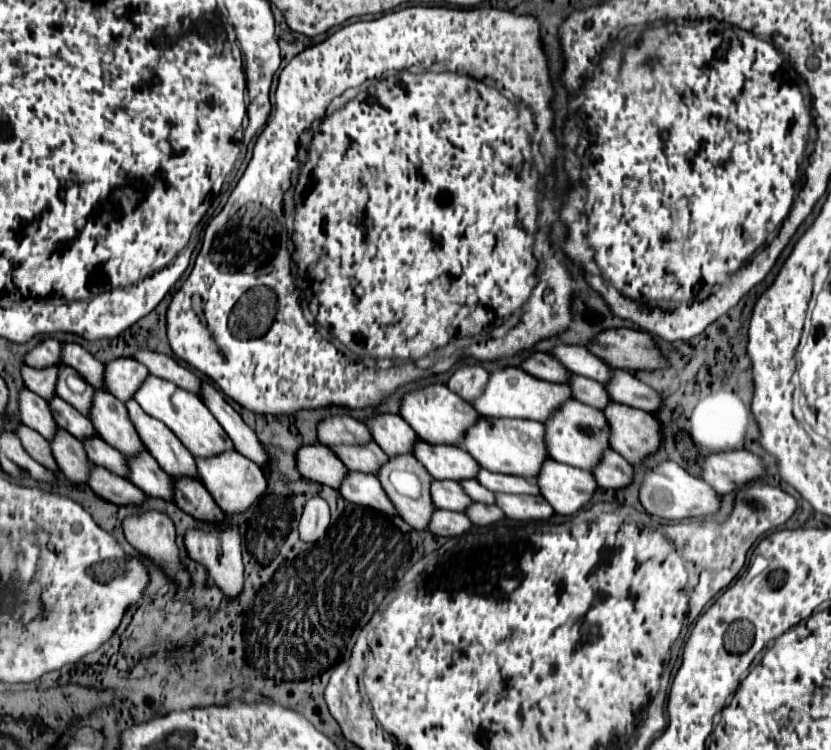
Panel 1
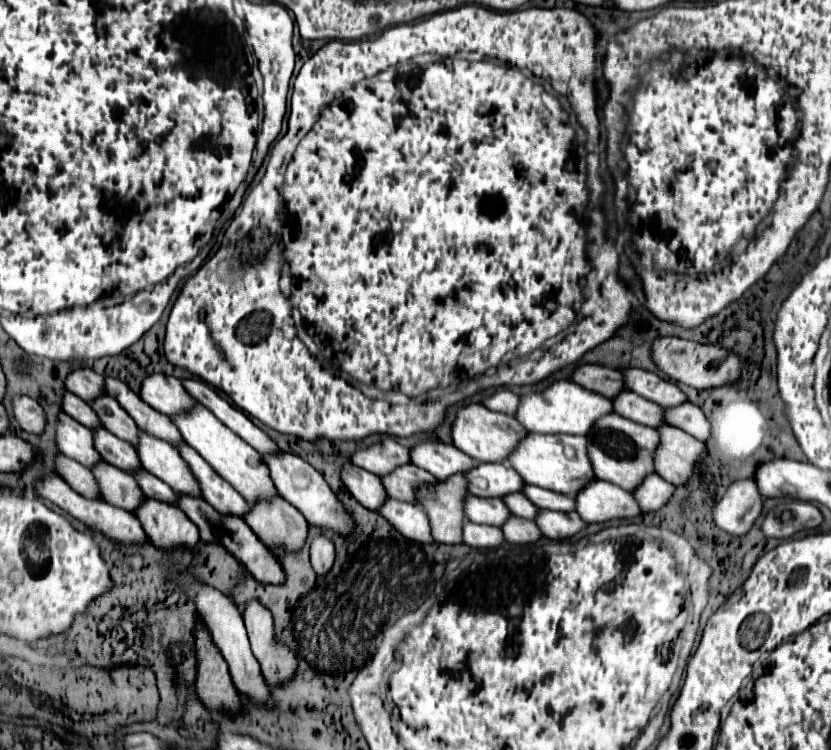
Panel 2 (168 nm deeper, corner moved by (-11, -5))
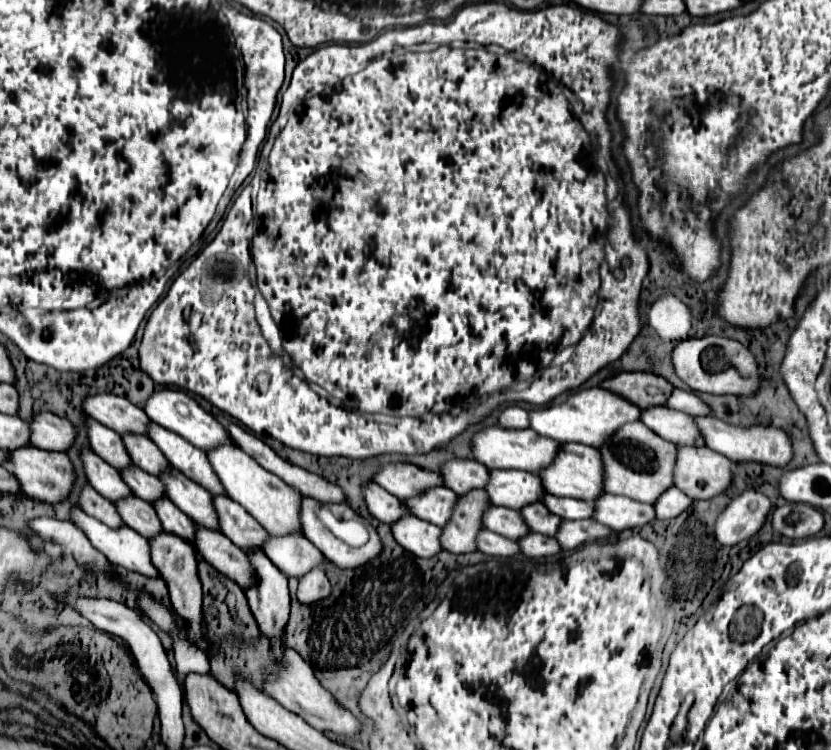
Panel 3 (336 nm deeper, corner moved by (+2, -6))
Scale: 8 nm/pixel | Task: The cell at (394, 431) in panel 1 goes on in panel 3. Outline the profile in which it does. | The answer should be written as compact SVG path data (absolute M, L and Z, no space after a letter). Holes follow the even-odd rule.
M451 458L439 466L439 476L443 478L443 486L451 488L455 494L463 494L463 490L483 488L487 482L489 470L475 460Z

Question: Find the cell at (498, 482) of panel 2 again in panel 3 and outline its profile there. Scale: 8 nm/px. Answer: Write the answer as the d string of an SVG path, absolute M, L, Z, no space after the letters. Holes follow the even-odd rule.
M489 470L485 492L491 504L515 510L539 502L539 494L545 494L543 486L539 486L539 478L523 470Z

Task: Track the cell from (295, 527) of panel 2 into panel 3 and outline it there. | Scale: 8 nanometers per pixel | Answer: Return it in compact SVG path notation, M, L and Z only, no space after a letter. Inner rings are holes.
M299 532L285 536L269 534L263 542L263 550L285 576L301 578L303 574L325 562L325 556Z

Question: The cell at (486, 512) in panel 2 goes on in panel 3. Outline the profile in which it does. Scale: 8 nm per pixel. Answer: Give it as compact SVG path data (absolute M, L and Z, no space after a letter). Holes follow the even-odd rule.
M493 504L487 506L487 510L481 516L481 524L483 524L483 528L497 532L511 540L517 540L517 538L529 534L523 518L519 518L519 512L511 510L511 508L503 508L503 506L493 506Z

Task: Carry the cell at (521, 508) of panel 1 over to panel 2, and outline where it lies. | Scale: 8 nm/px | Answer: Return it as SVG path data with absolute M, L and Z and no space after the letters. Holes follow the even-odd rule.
M542 509L536 517L536 523L548 539L570 539L586 527L586 521L582 517L576 517L576 511L560 513Z

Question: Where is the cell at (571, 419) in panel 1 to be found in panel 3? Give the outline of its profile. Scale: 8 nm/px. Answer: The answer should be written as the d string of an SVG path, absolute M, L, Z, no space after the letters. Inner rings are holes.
M627 422L615 430L601 446L599 446L601 462L605 466L603 490L611 494L621 494L633 498L637 502L655 502L673 482L671 482L671 466L675 464L675 444L659 438L653 430L643 426L641 422Z

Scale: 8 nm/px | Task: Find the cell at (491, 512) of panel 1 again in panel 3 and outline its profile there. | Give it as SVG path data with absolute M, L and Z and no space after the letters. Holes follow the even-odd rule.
M531 532L531 534L525 534L523 538L517 540L521 552L529 558L541 558L541 556L553 556L561 550L561 546L555 542L555 538L549 538L549 536L543 536L543 534L537 534L537 532Z

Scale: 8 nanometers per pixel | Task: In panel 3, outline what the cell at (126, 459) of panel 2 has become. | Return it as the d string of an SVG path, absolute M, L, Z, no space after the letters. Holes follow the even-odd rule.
M135 464L119 470L119 474L121 474L123 482L131 488L131 492L147 502L151 502L151 498L159 498L159 494L163 494L163 486L159 486L159 478L147 474L145 470L141 470Z

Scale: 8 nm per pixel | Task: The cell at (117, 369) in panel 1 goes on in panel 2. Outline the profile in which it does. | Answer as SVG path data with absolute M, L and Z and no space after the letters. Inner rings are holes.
M150 375L142 381L140 397L156 411L164 415L180 415L190 411L198 401L188 395L182 381L166 375Z

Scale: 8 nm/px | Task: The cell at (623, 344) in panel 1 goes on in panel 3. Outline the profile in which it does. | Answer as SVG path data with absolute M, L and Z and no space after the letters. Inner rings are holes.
M721 336L689 338L679 342L671 352L675 374L695 392L707 394L753 394L757 390L757 364L753 354L737 340Z

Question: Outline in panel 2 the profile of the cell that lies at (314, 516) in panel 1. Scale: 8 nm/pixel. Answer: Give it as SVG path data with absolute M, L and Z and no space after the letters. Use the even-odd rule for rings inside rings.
M316 537L310 545L310 559L312 567L318 575L326 575L328 569L334 565L334 545L326 537Z

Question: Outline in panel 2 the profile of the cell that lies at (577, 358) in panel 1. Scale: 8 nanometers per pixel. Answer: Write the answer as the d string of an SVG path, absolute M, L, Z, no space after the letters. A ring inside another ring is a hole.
M622 369L626 375L626 383L632 391L636 391L642 397L648 397L650 401L664 405L664 407L676 407L688 401L686 393L680 391L680 387L672 381L662 379L656 373L642 371L642 369Z

